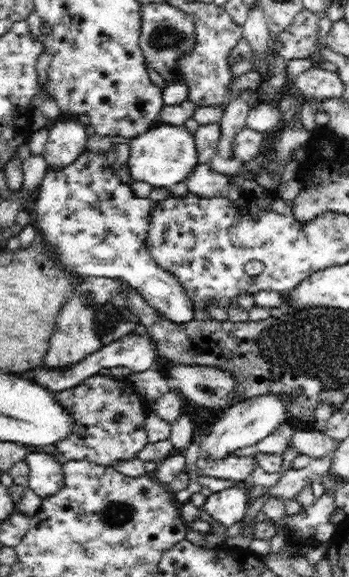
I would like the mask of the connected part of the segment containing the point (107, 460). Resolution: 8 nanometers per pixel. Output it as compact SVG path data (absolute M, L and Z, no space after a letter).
M95 374L69 389L54 392L56 400L72 417L72 432L55 445L53 456L59 463L90 461L105 467L135 459L149 443L143 421L149 412L132 385L111 375Z

